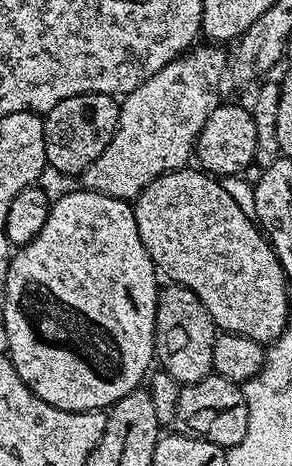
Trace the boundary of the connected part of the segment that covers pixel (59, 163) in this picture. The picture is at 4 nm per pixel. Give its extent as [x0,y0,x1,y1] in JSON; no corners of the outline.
[42,92,119,174]

